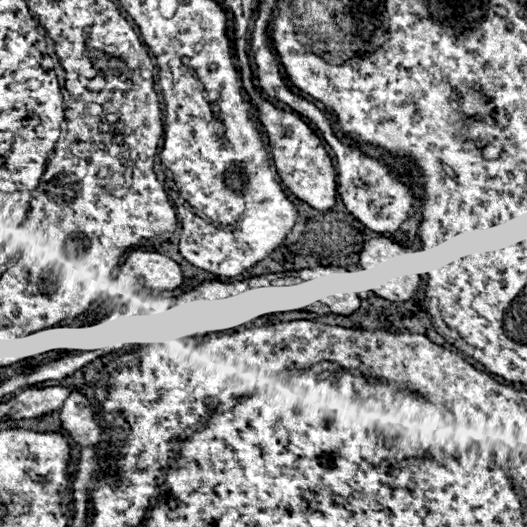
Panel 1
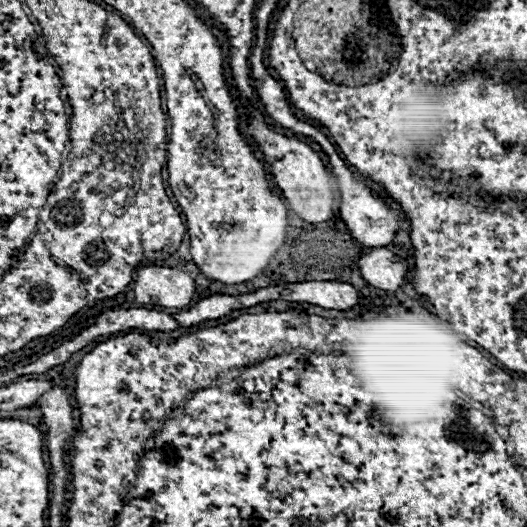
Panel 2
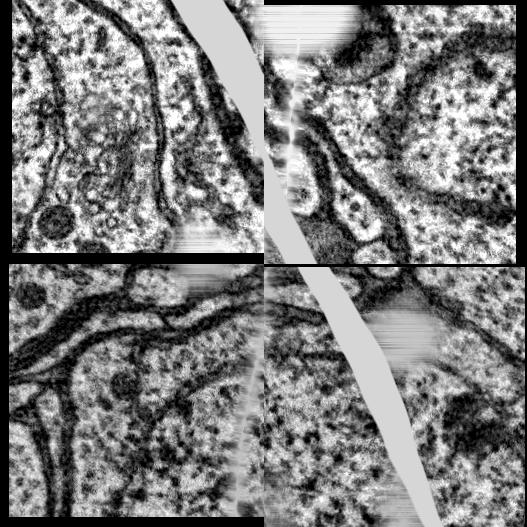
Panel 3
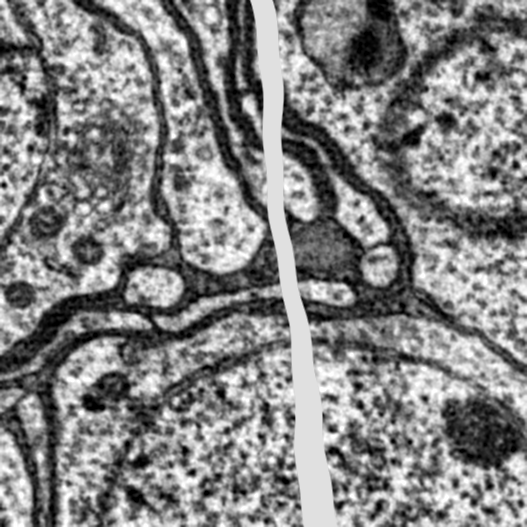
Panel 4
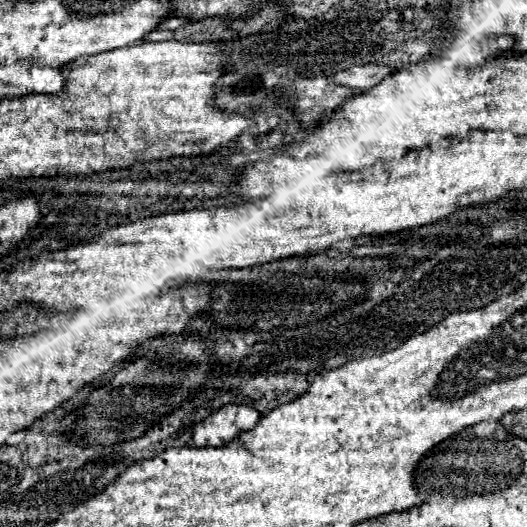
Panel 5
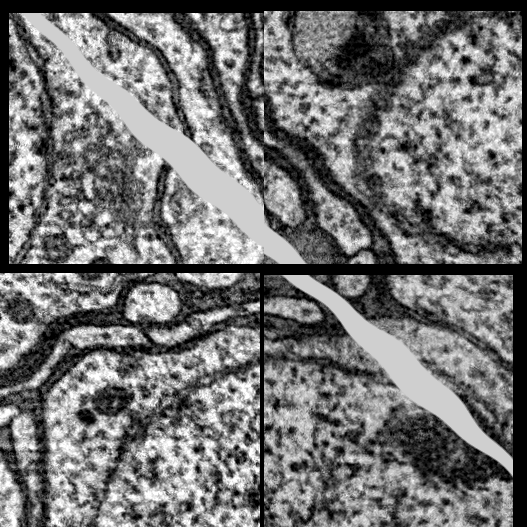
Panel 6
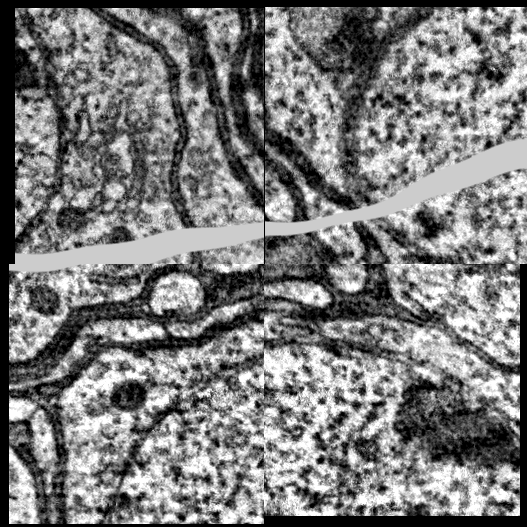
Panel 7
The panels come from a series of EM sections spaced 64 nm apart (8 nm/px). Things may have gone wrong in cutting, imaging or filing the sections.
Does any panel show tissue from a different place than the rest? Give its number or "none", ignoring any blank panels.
5

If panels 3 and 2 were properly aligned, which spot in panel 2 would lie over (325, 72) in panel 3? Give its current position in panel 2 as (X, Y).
(326, 79)

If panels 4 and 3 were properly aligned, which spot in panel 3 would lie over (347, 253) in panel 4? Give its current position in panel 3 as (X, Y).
(336, 247)

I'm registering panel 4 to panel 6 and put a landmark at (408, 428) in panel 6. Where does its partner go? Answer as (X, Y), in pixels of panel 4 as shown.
(443, 405)

